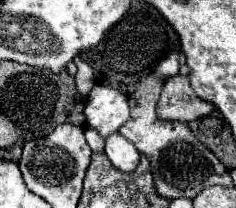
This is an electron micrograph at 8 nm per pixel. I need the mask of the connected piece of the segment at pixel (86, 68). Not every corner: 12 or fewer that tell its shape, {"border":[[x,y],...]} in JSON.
{"border":[[80,55],[74,58],[77,66],[76,88],[87,97],[95,84],[91,66]]}

